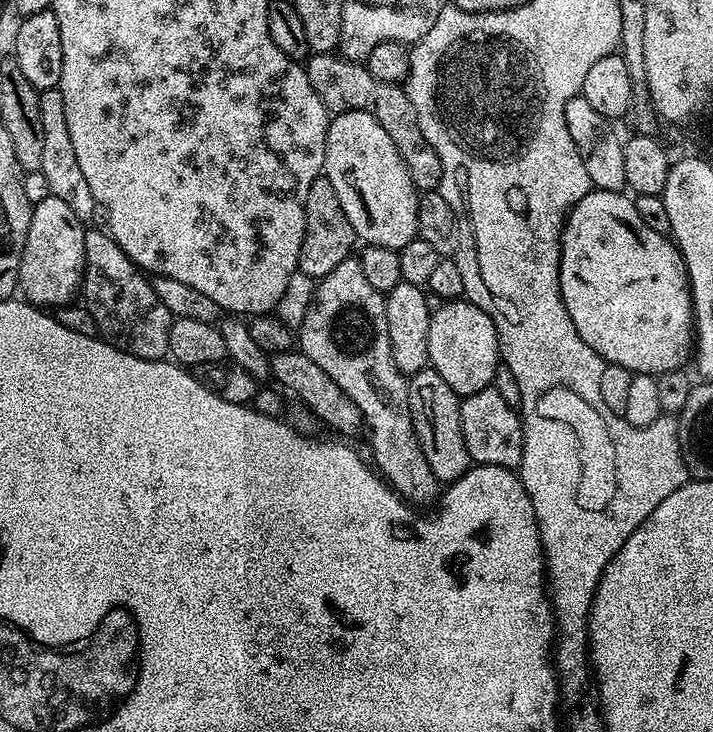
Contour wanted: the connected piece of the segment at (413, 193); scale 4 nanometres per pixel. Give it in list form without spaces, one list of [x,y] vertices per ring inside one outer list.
[[[351,111],[341,112],[329,119],[323,175],[328,177],[330,186],[334,186],[338,202],[342,202],[346,218],[350,218],[350,226],[354,226],[357,237],[364,244],[377,244],[398,250],[406,246],[406,242],[417,239],[420,205],[418,189],[410,178],[404,159],[398,154],[398,146],[394,146],[394,138],[390,138],[390,134],[382,130],[378,118],[374,118],[369,112]]]

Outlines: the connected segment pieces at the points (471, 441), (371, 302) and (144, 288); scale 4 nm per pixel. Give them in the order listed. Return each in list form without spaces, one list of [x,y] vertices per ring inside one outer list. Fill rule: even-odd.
[[[493,386],[478,390],[474,394],[463,397],[460,401],[460,417],[462,418],[462,438],[466,438],[466,450],[470,454],[472,464],[479,466],[498,466],[499,468],[519,469],[524,449],[524,421],[521,413],[507,403]]]
[[[355,255],[347,256],[330,274],[326,274],[315,285],[310,310],[306,310],[306,318],[298,329],[298,348],[334,378],[334,383],[362,410],[362,424],[368,428],[368,444],[372,447],[371,459],[376,459],[375,467],[393,491],[404,497],[413,506],[437,503],[442,492],[438,478],[434,478],[434,470],[426,463],[426,454],[422,454],[422,446],[418,442],[418,434],[414,434],[414,422],[410,418],[410,402],[408,401],[409,377],[398,370],[392,353],[390,330],[386,322],[385,293],[374,290],[362,270],[362,262]]]
[[[89,227],[84,233],[82,303],[94,314],[100,336],[109,344],[138,358],[165,359],[174,317],[154,294],[151,279],[125,254],[116,239],[100,228]]]

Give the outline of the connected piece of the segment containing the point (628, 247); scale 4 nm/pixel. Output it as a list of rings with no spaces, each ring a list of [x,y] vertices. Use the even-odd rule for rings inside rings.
[[[593,190],[572,207],[564,222],[564,234],[560,238],[560,289],[562,300],[570,318],[574,322],[574,330],[586,342],[586,346],[594,349],[605,362],[617,364],[633,374],[659,377],[663,372],[675,372],[681,367],[684,359],[689,359],[690,349],[694,344],[694,317],[692,315],[692,293],[688,291],[688,271],[679,248],[665,233],[650,230],[646,222],[642,222],[642,214],[638,214],[635,199],[631,195],[619,192],[603,192]]]

